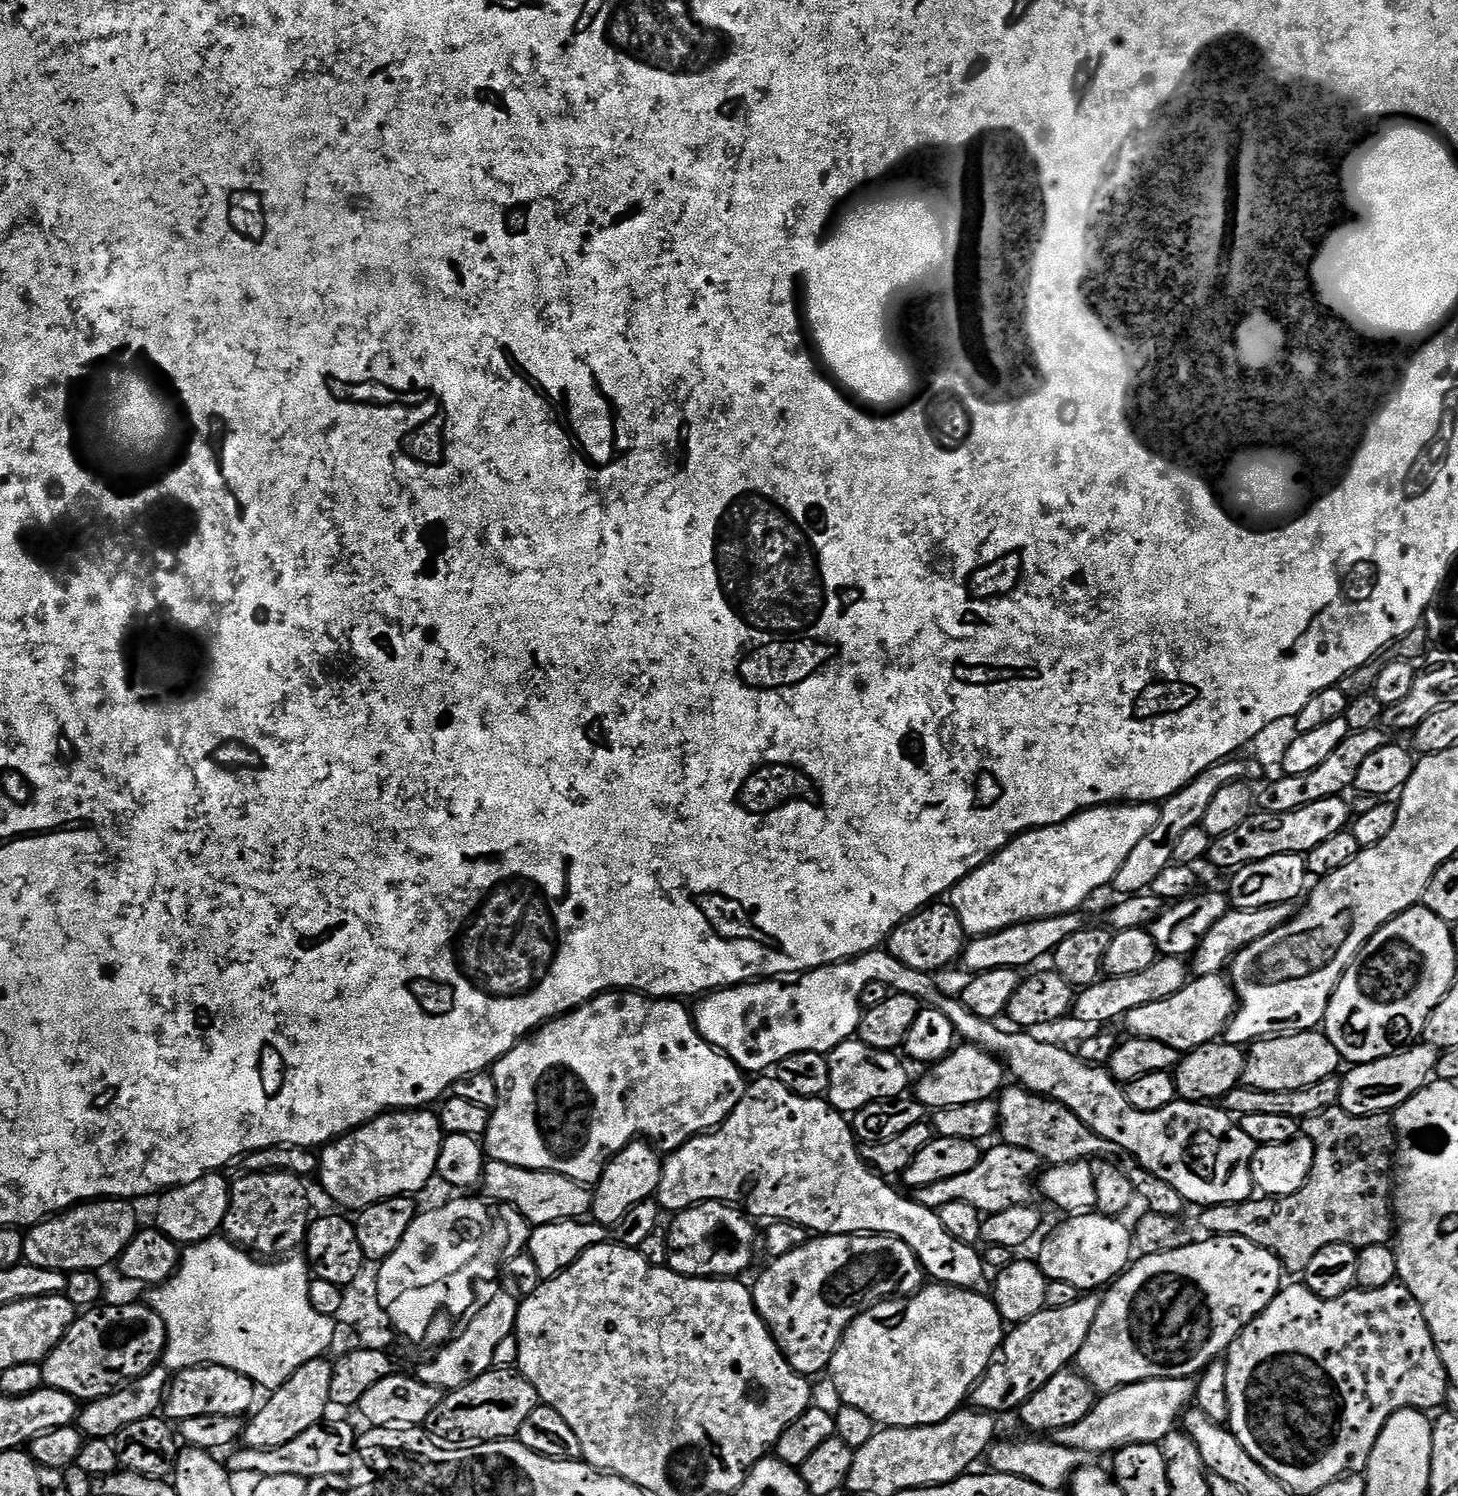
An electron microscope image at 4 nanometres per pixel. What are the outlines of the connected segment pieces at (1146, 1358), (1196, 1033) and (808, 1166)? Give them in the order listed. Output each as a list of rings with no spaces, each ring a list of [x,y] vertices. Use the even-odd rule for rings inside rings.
[[[1216,1234],[1211,1238],[1197,1239],[1196,1243],[1178,1250],[1170,1250],[1169,1253],[1141,1255],[1137,1260],[1103,1293],[1100,1309],[1094,1318],[1094,1326],[1090,1326],[1090,1334],[1086,1334],[1086,1342],[1074,1361],[1080,1375],[1086,1377],[1097,1393],[1100,1394],[1113,1392],[1121,1384],[1146,1382],[1154,1378],[1199,1377],[1200,1373],[1213,1360],[1223,1357],[1227,1353],[1228,1347],[1232,1345],[1234,1338],[1238,1338],[1238,1334],[1243,1328],[1258,1314],[1262,1314],[1262,1310],[1266,1310],[1266,1306],[1270,1306],[1270,1302],[1281,1290],[1282,1281],[1280,1279],[1285,1279],[1286,1276],[1284,1269],[1280,1266],[1279,1258],[1273,1252],[1250,1242],[1245,1236],[1221,1236]]]
[[[1223,975],[1197,976],[1189,979],[1178,994],[1170,994],[1170,998],[1162,998],[1162,1002],[1150,1002],[1146,1006],[1138,1006],[1138,1010],[1130,1010],[1123,1016],[1122,1024],[1128,1027],[1129,1037],[1163,1042],[1183,1054],[1219,1041],[1237,1007],[1236,991]]]
[[[775,1078],[753,1080],[756,1081],[747,1085],[744,1097],[720,1127],[687,1140],[664,1160],[655,1203],[660,1203],[668,1214],[675,1214],[707,1200],[720,1200],[743,1210],[757,1221],[785,1220],[807,1228],[812,1234],[897,1236],[906,1242],[906,1246],[910,1246],[910,1250],[914,1250],[921,1268],[935,1283],[951,1288],[965,1288],[967,1292],[984,1294],[989,1291],[990,1272],[984,1263],[981,1249],[975,1244],[958,1242],[958,1238],[953,1238],[946,1226],[942,1226],[937,1209],[922,1206],[911,1195],[900,1196],[899,1187],[891,1188],[888,1185],[891,1183],[885,1177],[873,1172],[864,1163],[858,1141],[852,1135],[852,1125],[845,1113],[830,1107],[827,1099],[794,1094]]]

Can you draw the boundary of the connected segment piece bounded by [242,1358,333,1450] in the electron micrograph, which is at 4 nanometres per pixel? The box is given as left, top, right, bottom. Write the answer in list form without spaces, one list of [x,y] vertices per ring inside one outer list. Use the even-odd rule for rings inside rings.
[[[328,1358],[306,1362],[281,1386],[271,1393],[268,1404],[261,1403],[251,1413],[245,1423],[242,1444],[254,1450],[270,1450],[274,1446],[286,1446],[298,1434],[306,1434],[310,1426],[321,1423],[329,1415],[328,1408],[332,1404],[330,1398],[330,1378],[333,1361]],[[260,1408],[260,1409],[259,1409]],[[325,1415],[325,1416],[324,1416]]]

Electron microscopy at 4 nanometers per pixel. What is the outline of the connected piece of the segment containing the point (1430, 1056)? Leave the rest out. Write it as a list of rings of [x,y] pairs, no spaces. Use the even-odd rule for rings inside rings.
[[[1420,1042],[1415,1046],[1405,1047],[1394,1056],[1349,1067],[1349,1072],[1340,1080],[1339,1107],[1359,1116],[1376,1116],[1379,1112],[1391,1113],[1400,1108],[1402,1102],[1418,1094],[1418,1090],[1432,1083],[1439,1057],[1440,1053],[1435,1048]]]

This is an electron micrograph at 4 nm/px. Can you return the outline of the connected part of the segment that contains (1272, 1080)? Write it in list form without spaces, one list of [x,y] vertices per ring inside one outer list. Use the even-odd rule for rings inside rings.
[[[1313,1030],[1310,1032],[1294,1032],[1282,1036],[1274,1036],[1271,1038],[1265,1038],[1263,1040],[1257,1040],[1255,1044],[1251,1045],[1251,1047],[1247,1049],[1242,1084],[1243,1087],[1253,1088],[1254,1090],[1302,1090],[1306,1086],[1314,1086],[1318,1082],[1322,1082],[1328,1076],[1336,1076],[1338,1072],[1336,1067],[1341,1067],[1341,1064],[1342,1061],[1340,1055],[1338,1054],[1338,1050],[1334,1050],[1334,1046],[1330,1043],[1330,1041],[1328,1041],[1328,1038],[1324,1035],[1323,1031]]]

